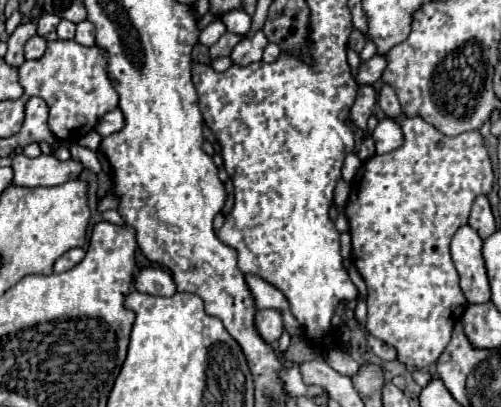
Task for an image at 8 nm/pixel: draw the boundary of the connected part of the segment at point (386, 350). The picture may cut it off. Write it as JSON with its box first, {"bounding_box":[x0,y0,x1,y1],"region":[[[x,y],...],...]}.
{"bounding_box":[368,336,396,360],"region":[[[368,336],[368,346],[370,346],[372,352],[374,352],[378,358],[382,358],[382,360],[394,360],[394,358],[396,358],[396,350],[394,350],[392,346],[384,344],[382,340],[374,338],[374,336]]]}

